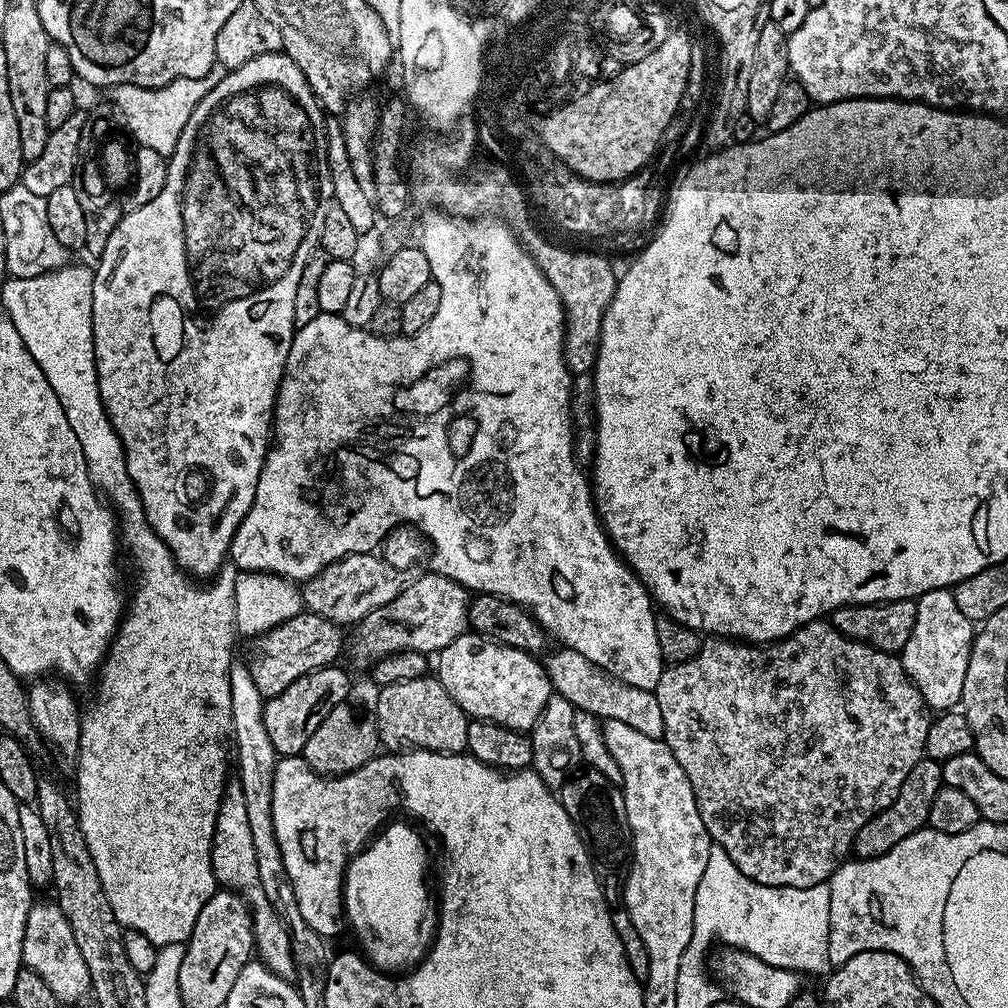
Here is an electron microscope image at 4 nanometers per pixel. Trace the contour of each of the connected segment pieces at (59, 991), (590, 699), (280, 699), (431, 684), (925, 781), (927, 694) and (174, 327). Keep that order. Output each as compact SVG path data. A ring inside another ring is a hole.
M37 899L28 911L22 941L22 964L34 974L38 974L38 978L42 978L50 986L51 992L61 1003L74 1002L91 993L92 983L86 962L78 942L74 939L74 932L66 921L66 916L62 914L60 905L54 900L46 902Z
M563 646L557 649L557 652L549 651L548 660L543 661L544 671L548 674L548 681L552 683L555 695L566 698L566 702L570 702L578 712L594 714L601 721L626 722L626 726L646 734L646 738L663 740L664 719L653 689L623 684L615 676L609 676L603 668L597 668L594 662L590 662L590 658L578 654L578 650Z
M329 666L298 678L298 682L290 682L282 694L267 697L262 722L266 722L266 734L270 734L270 742L274 742L277 757L301 755L314 730L322 726L326 714L349 699L351 688L352 680L340 666Z
M435 675L414 678L410 682L386 684L377 692L380 693L376 696L374 719L380 731L380 743L385 749L396 750L408 745L449 754L460 754L467 749L466 730L470 717L460 709L458 702L454 702L454 698L450 698Z
M927 758L920 760L914 766L914 770L910 770L910 774L906 774L906 782L902 782L900 796L893 804L874 818L870 818L870 822L866 822L866 826L862 826L862 830L858 830L858 834L854 834L851 855L858 860L878 858L882 854L894 850L894 846L898 846L898 842L902 842L902 838L910 838L910 834L919 832L927 825L930 806L934 803L934 794L938 794L938 790L943 784L941 761Z
M946 588L922 594L915 605L914 626L899 657L909 680L922 694L929 709L937 713L947 712L955 709L964 699L966 666L970 662L974 624L966 618L966 614L962 614L962 610L958 610L954 594Z
M283 51L262 54L258 58L246 62L246 66L225 71L222 82L218 82L218 86L211 88L206 94L206 98L202 98L202 102L198 102L198 106L194 106L194 114L190 114L190 122L186 122L186 130L182 130L182 138L178 138L178 146L168 160L166 186L162 186L162 194L158 194L158 198L154 198L154 202L146 202L146 206L132 208L121 215L118 226L114 226L114 234L110 234L110 242L106 242L106 250L102 250L102 254L94 264L92 329L94 330L94 354L96 355L98 390L102 394L102 402L104 403L106 414L110 418L110 422L124 447L126 466L130 470L130 478L134 478L134 486L142 498L142 506L146 510L146 518L150 522L154 534L158 534L158 538L162 538L162 542L166 542L166 546L171 550L172 557L176 560L178 567L184 569L189 577L192 578L201 578L200 576L211 578L224 567L230 556L234 534L238 530L242 518L246 518L250 506L254 506L254 494L258 490L258 478L262 474L264 458L268 455L270 447L270 437L274 432L276 395L284 377L286 358L290 354L290 346L292 345L292 333L296 328L296 323L294 322L294 298L298 294L298 282L302 280L302 270L306 270L306 262L317 251L320 235L322 234L321 218L326 216L328 208L327 205L320 204L322 152L318 145L321 143L320 131L324 128L323 124L320 123L320 112L322 113L322 105L312 92L311 86L306 82L302 70L298 70L296 63L288 59Z

